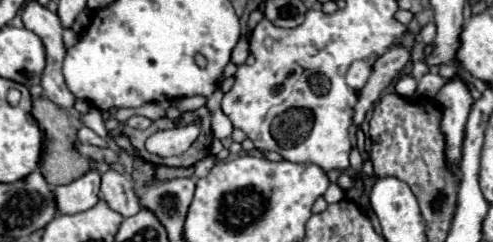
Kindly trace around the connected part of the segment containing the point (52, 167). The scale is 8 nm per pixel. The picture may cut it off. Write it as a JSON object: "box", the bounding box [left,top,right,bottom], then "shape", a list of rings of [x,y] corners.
{"box":[33,97,89,187],"shape":[[[37,97],[33,99],[33,117],[35,121],[39,123],[39,127],[43,129],[45,137],[43,137],[43,157],[41,157],[41,173],[43,177],[47,179],[49,185],[57,187],[57,185],[67,185],[75,179],[79,179],[81,175],[85,175],[89,171],[89,161],[85,157],[81,157],[75,147],[73,147],[73,141],[77,139],[75,133],[77,133],[77,127],[79,127],[79,121],[69,115],[67,109],[55,105],[53,101],[49,101],[47,97]]]}

